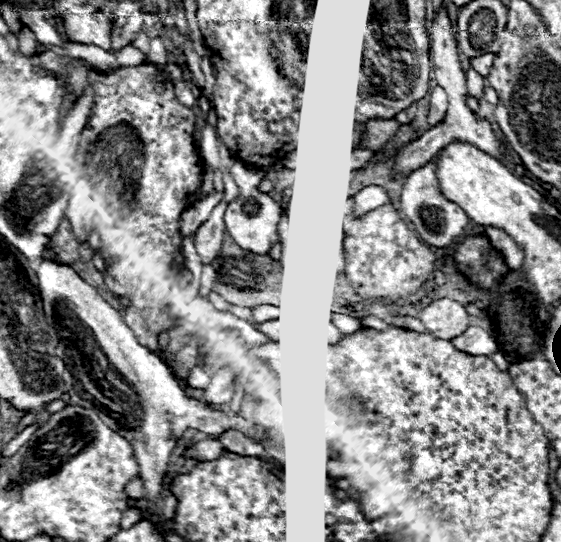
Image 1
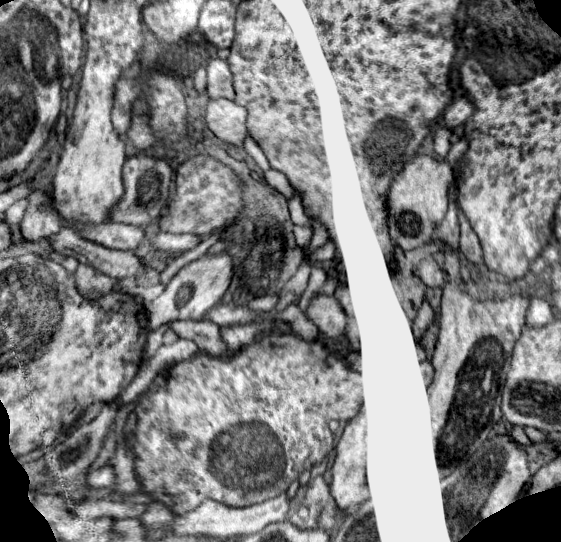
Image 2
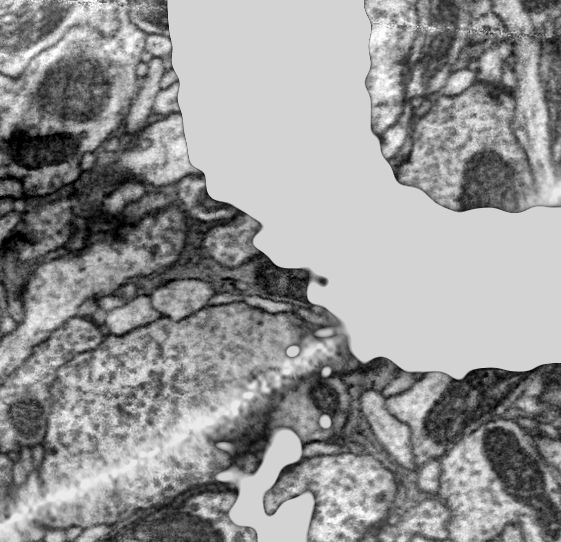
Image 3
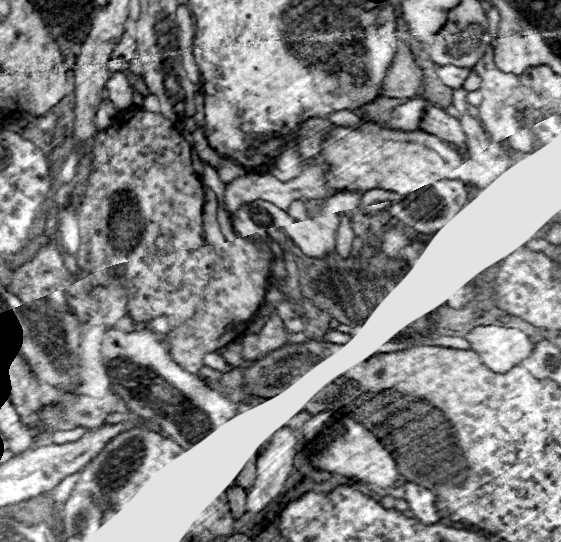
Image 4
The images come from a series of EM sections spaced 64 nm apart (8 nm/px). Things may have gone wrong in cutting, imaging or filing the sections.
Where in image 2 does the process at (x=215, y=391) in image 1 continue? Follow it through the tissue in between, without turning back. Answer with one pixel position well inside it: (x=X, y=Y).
(x=431, y=271)

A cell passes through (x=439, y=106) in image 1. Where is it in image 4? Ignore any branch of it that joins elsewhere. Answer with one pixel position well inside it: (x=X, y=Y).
(x=436, y=122)

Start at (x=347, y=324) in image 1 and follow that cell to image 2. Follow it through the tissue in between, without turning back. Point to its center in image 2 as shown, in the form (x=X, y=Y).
(x=298, y=216)

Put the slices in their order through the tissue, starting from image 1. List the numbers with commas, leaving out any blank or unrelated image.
1, 2, 3, 4

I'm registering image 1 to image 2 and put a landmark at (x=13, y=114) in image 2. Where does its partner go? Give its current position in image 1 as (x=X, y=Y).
(x=544, y=131)

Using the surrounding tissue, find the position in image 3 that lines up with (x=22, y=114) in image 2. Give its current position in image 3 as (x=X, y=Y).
(x=91, y=108)

